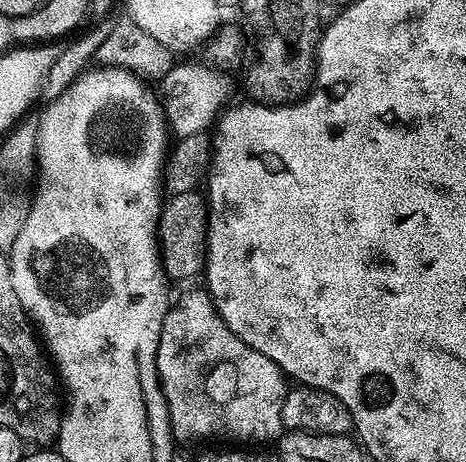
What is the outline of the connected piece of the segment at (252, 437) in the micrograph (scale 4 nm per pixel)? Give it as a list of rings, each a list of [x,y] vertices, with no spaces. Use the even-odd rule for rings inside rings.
[[[205,290],[187,292],[180,300],[178,297],[171,307],[168,308],[165,314],[165,322],[161,326],[161,342],[157,346],[157,374],[159,375],[159,385],[163,391],[163,397],[167,403],[167,413],[169,414],[169,422],[171,423],[171,435],[176,441],[187,440],[190,436],[224,436],[227,440],[240,440],[243,443],[240,445],[243,446],[263,446],[259,444],[267,444],[270,440],[271,443],[278,441],[285,431],[283,419],[281,418],[281,410],[289,391],[288,377],[283,375],[283,372],[272,360],[265,358],[265,354],[253,350],[245,342],[241,342],[241,338],[237,338],[237,334],[233,334],[233,330],[229,330],[229,326],[225,326],[221,314],[215,309],[211,295]]]

